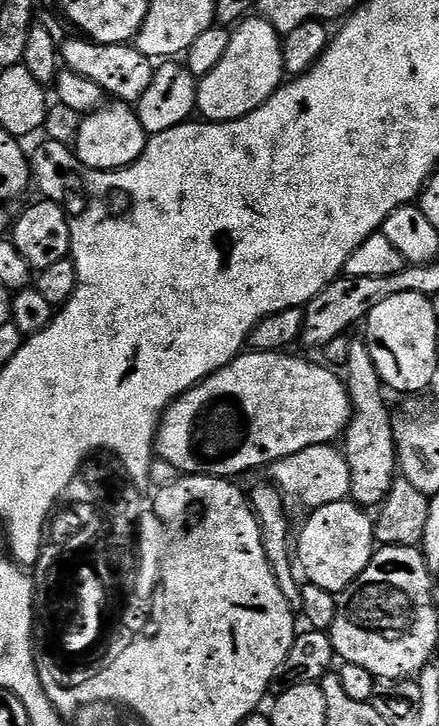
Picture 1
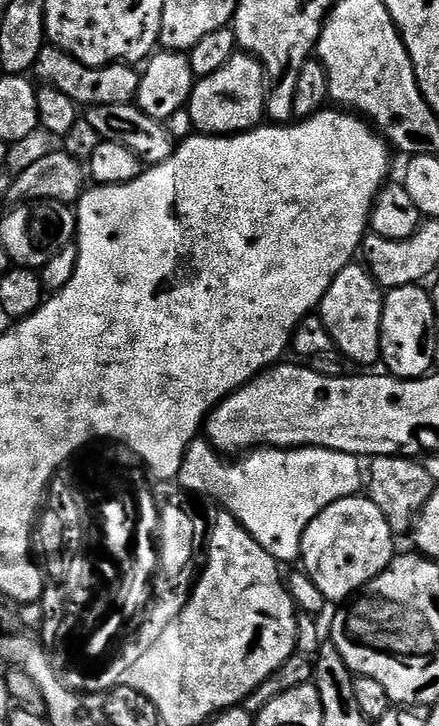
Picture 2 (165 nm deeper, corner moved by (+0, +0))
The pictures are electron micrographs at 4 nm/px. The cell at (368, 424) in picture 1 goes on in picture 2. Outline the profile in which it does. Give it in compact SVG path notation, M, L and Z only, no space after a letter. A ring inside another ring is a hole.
M363 263L346 265L330 282L330 290L322 298L318 315L330 334L335 351L345 361L356 364L377 364L380 359L380 339L382 338L382 314L384 313L385 289L368 273Z

